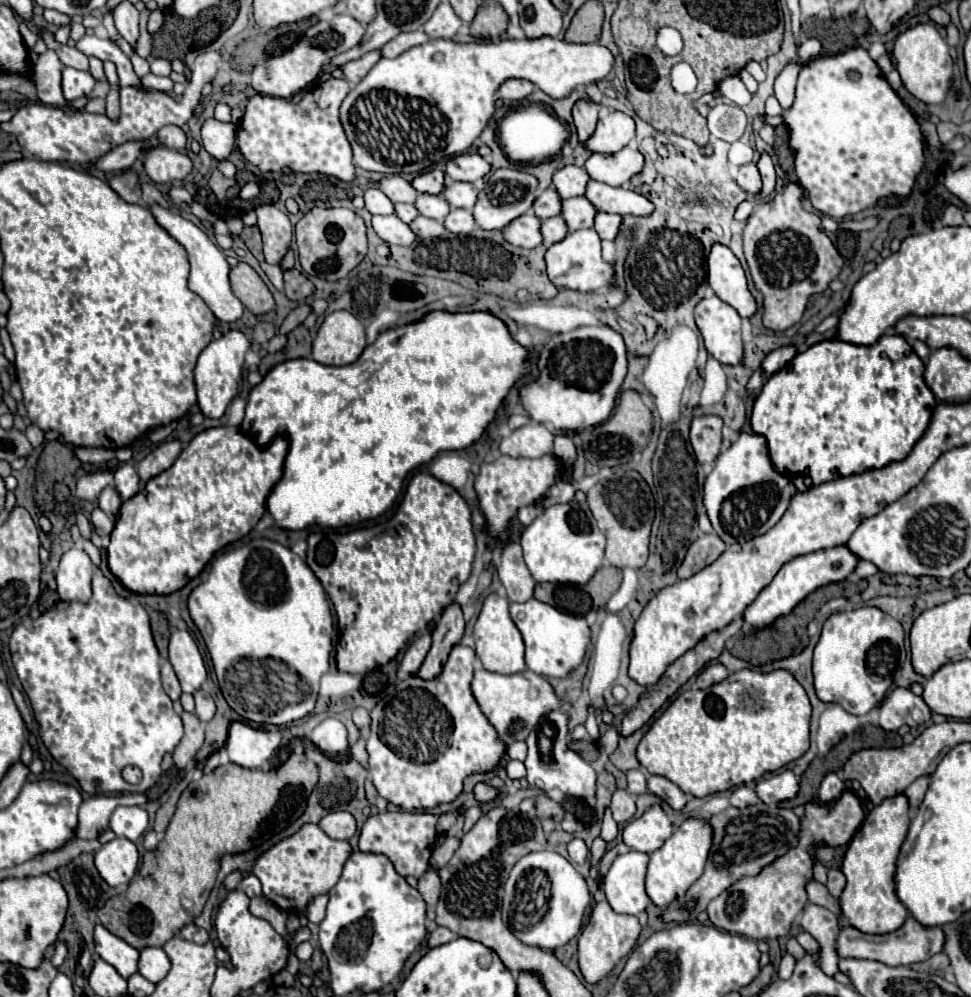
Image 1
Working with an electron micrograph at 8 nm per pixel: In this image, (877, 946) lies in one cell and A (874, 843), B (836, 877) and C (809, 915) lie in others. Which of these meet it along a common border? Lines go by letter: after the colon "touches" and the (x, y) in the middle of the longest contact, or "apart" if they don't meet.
A: touches (875, 934)
B: apart
C: touches (836, 942)

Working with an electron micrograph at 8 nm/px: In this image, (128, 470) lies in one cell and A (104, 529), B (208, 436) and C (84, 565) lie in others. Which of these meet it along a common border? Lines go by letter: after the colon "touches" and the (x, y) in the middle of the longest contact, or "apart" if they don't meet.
A: apart
B: touches (132, 495)
C: apart

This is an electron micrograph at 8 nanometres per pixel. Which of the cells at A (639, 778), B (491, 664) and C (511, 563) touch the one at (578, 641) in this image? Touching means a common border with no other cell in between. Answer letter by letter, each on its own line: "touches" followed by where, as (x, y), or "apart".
A: apart
B: touches (523, 642)
C: touches (522, 602)

